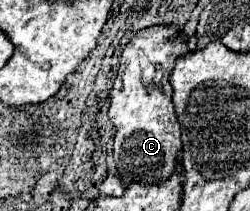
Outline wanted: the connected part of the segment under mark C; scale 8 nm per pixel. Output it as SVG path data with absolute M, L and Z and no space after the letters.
M155 25L139 31L123 49L119 71L109 95L109 119L115 125L113 157L119 177L129 183L161 183L173 175L181 153L181 129L173 107L173 89L169 83L175 59L187 53L181 31L165 25Z

